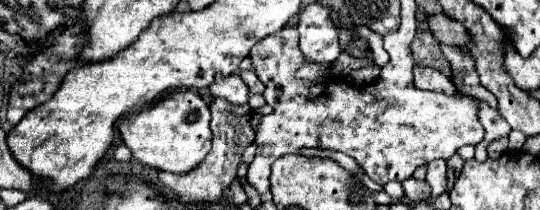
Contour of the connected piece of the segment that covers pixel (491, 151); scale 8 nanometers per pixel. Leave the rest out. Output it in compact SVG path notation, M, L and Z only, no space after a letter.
M497 138L487 146L487 154L489 158L499 158L503 152L507 150L507 138Z

